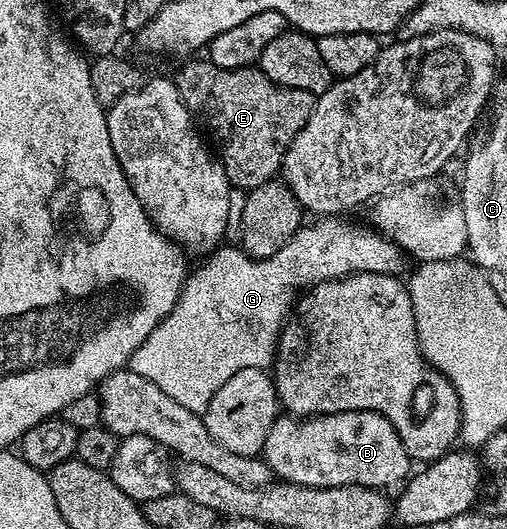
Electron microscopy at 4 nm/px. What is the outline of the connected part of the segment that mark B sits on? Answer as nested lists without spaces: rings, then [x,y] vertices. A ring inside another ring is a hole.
[[[371,410],[315,414],[301,420],[279,416],[268,432],[268,440],[264,440],[261,457],[275,479],[297,486],[397,487],[407,481],[412,470],[412,460],[396,428]]]

